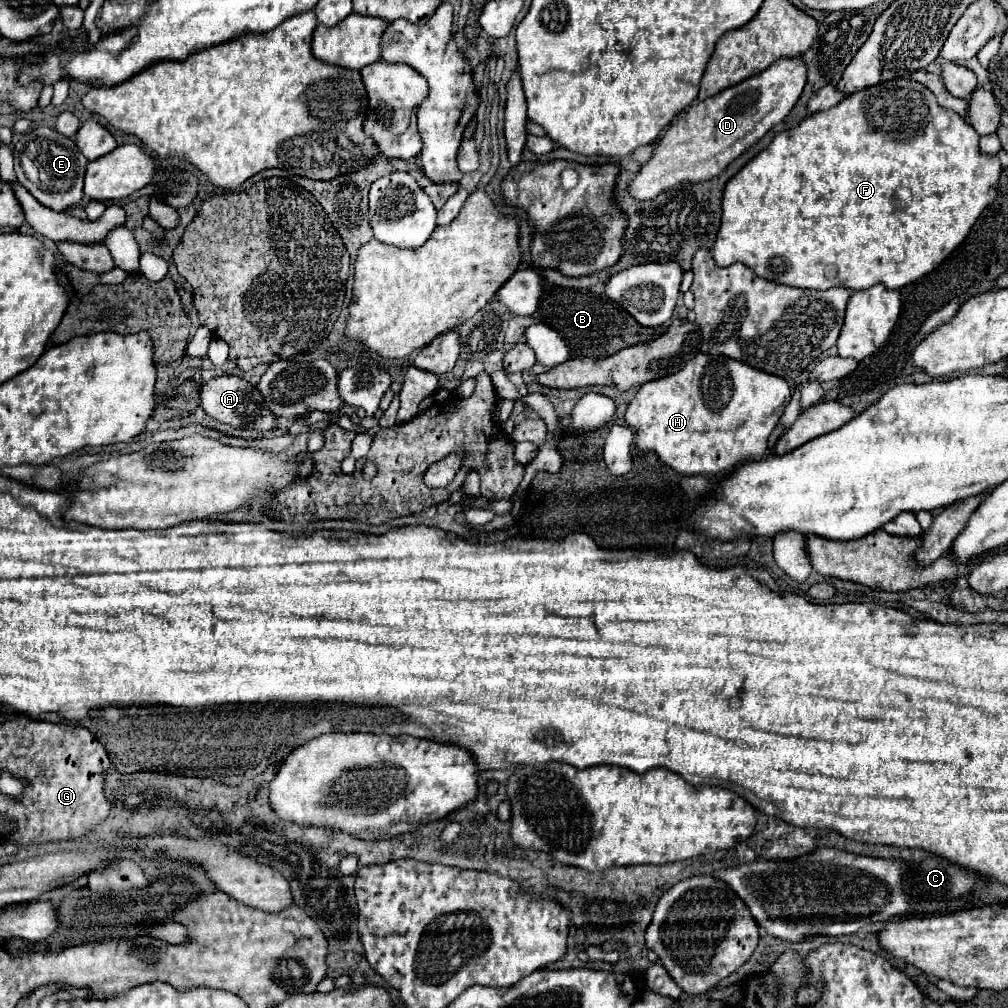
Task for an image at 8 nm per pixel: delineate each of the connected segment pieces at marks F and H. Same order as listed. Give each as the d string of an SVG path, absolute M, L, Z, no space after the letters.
M903 78L889 80L887 84L877 84L875 88L867 88L863 92L855 92L855 96L843 98L835 108L827 112L817 112L807 116L799 126L785 130L773 138L773 142L755 156L749 164L737 172L723 194L723 224L719 228L713 258L719 266L731 266L735 262L743 262L757 276L779 282L795 288L811 288L811 290L829 290L835 286L843 286L849 290L867 290L875 284L883 284L889 290L899 290L917 278L933 272L971 232L977 218L983 214L987 206L991 206L997 198L1001 162L997 156L987 156L979 150L979 134L971 124L967 124L959 114L951 112L937 104L935 96L923 84Z
M697 354L679 372L647 382L639 388L637 396L625 412L625 422L635 430L635 448L639 452L655 452L661 462L679 474L719 474L729 472L745 460L759 460L767 452L767 438L777 426L783 410L791 402L791 386L779 376L767 376L757 368L747 368L723 356Z

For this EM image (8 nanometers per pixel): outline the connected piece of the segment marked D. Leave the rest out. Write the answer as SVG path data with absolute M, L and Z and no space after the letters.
M781 58L757 76L751 76L687 110L685 116L675 118L653 156L631 182L629 192L637 200L653 200L659 192L675 188L681 182L703 182L719 176L745 148L763 138L775 124L797 104L807 82L805 62L795 58Z

